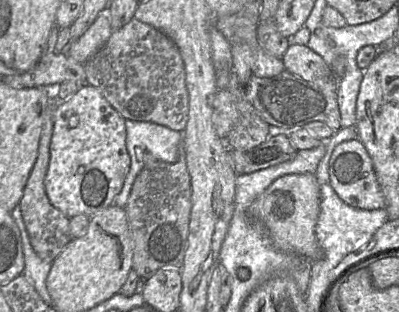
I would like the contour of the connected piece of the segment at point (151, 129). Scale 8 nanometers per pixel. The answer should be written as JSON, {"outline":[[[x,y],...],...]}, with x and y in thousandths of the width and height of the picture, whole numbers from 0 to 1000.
{"outline":[[[313,381],[313,413],[326,538],[303,612],[286,635],[286,654],[306,667],[313,663],[331,593],[361,529],[358,500],[378,494],[416,522],[436,522],[446,510],[449,462],[459,455],[459,423],[383,391]]]}

